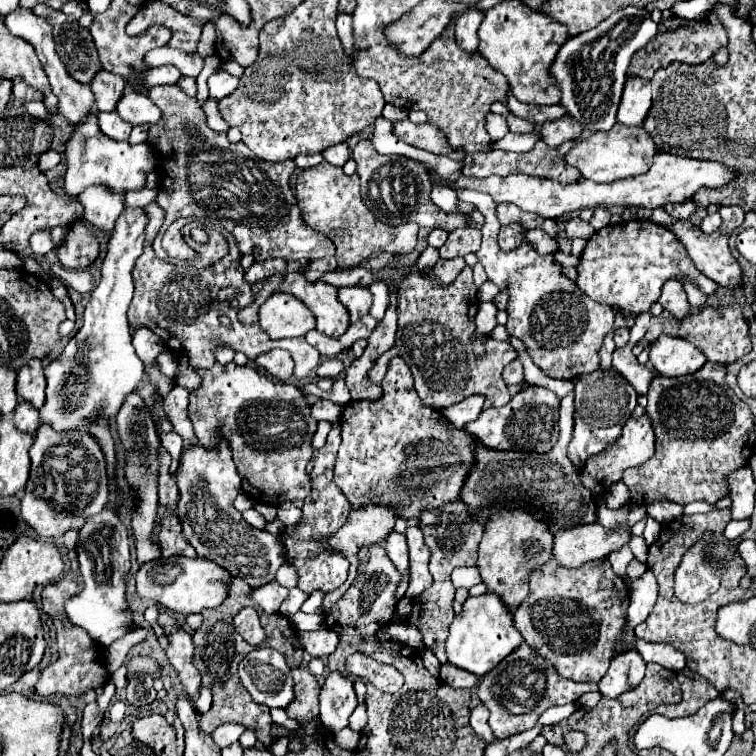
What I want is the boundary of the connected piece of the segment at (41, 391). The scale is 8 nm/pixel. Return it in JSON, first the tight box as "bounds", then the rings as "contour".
{"bounds":[17,359,45,409],"contour":[[[31,359],[29,365],[19,369],[17,395],[23,401],[29,401],[35,409],[41,409],[45,401],[45,377],[43,377],[43,363],[39,359]]]}

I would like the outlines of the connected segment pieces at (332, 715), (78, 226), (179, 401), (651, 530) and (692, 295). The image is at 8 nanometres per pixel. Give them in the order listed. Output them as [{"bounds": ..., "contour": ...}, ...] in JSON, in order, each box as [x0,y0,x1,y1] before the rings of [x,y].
[{"bounds":[319,673,357,733],"contour":[[[329,673],[325,685],[321,687],[319,695],[319,711],[321,723],[331,731],[337,733],[349,723],[349,715],[357,707],[357,697],[353,691],[353,683],[339,673]]]},{"bounds":[57,221,99,269],"contour":[[[75,221],[65,237],[63,245],[57,247],[57,257],[63,267],[83,269],[87,267],[99,253],[99,241],[83,227],[83,221]]]},{"bounds":[163,385,197,445],"contour":[[[175,385],[171,389],[171,393],[165,397],[163,409],[165,409],[169,421],[173,423],[173,431],[179,433],[187,445],[197,445],[197,437],[195,437],[193,427],[187,419],[187,403],[189,403],[187,395],[189,395],[189,391],[185,387]]]},{"bounds":[643,515,661,545],"contour":[[[647,515],[647,525],[645,525],[645,533],[643,533],[647,545],[651,545],[651,543],[657,541],[659,531],[661,531],[661,523],[657,519],[653,519],[651,515]]]},{"bounds":[683,281,707,307],"contour":[[[685,281],[685,285],[683,285],[683,287],[685,287],[687,295],[689,295],[689,305],[691,305],[691,307],[703,307],[703,305],[705,305],[705,301],[707,301],[707,295],[703,295],[701,291],[697,291],[693,283]]]}]

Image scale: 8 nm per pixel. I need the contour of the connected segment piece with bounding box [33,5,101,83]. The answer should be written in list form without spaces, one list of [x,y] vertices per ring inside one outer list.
[[[35,5],[33,11],[49,21],[61,61],[67,61],[69,75],[81,83],[89,83],[101,69],[97,49],[89,29],[81,27],[73,15],[53,11],[47,5]]]

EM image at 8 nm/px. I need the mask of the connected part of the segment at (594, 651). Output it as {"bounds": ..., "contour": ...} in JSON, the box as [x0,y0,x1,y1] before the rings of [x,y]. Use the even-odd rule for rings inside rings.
{"bounds":[515,557,629,681],"contour":[[[607,557],[589,561],[579,569],[563,569],[555,561],[539,567],[531,575],[531,593],[515,611],[515,627],[523,635],[523,641],[533,647],[539,655],[543,655],[561,677],[571,681],[599,681],[609,661],[613,659],[613,649],[617,645],[617,637],[621,637],[621,629],[625,629],[625,617],[629,607],[629,587],[625,579],[615,575]]]}

